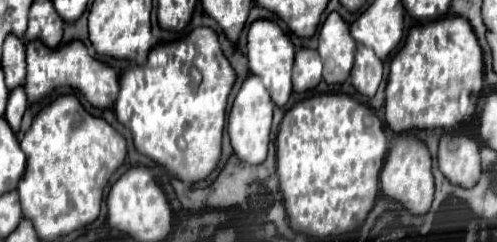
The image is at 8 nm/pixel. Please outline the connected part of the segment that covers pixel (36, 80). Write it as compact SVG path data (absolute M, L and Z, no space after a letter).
M29 41L27 43L27 81L25 81L25 91L29 101L31 103L41 101L51 91L65 85L79 89L91 105L101 109L111 109L119 93L119 73L111 65L91 57L87 47L81 41L63 43L59 45L59 49L47 49L47 45L43 45L41 41Z

